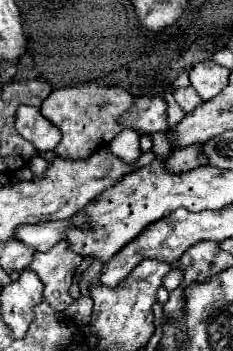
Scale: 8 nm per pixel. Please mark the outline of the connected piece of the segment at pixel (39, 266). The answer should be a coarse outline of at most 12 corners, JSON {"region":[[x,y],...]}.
{"region":[[66,242],[34,252],[28,266],[44,284],[44,302],[62,312],[82,256]]}

